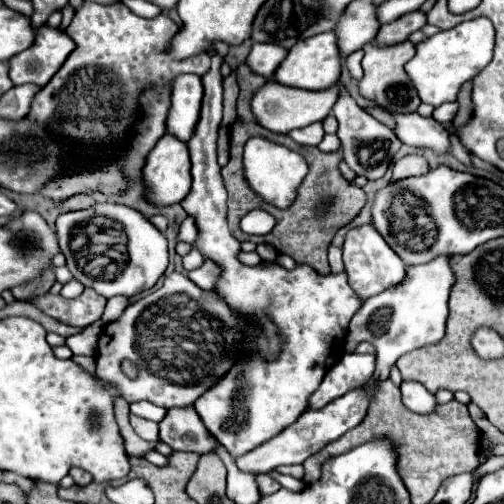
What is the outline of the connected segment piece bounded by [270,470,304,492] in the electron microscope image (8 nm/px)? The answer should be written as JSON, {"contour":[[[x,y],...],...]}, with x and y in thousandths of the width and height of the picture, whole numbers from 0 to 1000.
{"contour":[[[548,933],[536,937],[536,948],[548,952],[548,956],[556,956],[560,968],[571,968],[571,972],[579,972],[579,976],[591,976],[591,972],[603,968],[603,956],[599,956],[599,952],[587,952],[587,948],[579,948],[579,944],[563,944],[563,940],[548,937]]]}

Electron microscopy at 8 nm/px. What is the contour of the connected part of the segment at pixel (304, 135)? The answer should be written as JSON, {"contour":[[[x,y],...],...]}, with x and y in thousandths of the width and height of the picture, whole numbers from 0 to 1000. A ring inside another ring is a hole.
{"contour":[[[623,242],[607,254],[591,254],[583,262],[575,262],[579,278],[587,278],[591,286],[603,286],[603,290],[631,290],[631,282],[639,278],[643,270],[643,258],[639,258],[639,242]]]}

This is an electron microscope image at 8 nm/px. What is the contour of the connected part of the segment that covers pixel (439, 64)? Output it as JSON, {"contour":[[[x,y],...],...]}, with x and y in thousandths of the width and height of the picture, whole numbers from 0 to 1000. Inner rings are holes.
{"contour":[[[944,36],[917,44],[885,63],[869,63],[833,87],[825,87],[821,115],[802,131],[810,155],[817,159],[829,190],[841,206],[873,210],[881,202],[901,202],[913,171],[937,159],[972,119],[980,95],[980,56],[968,36]]]}

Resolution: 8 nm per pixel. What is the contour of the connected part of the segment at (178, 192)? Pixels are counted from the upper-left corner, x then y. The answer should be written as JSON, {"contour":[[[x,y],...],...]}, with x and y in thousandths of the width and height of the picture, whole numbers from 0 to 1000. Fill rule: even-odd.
{"contour":[[[325,266],[290,313],[290,329],[282,333],[282,369],[290,377],[290,397],[306,409],[337,409],[357,401],[377,377],[377,310],[369,286],[337,266]]]}

